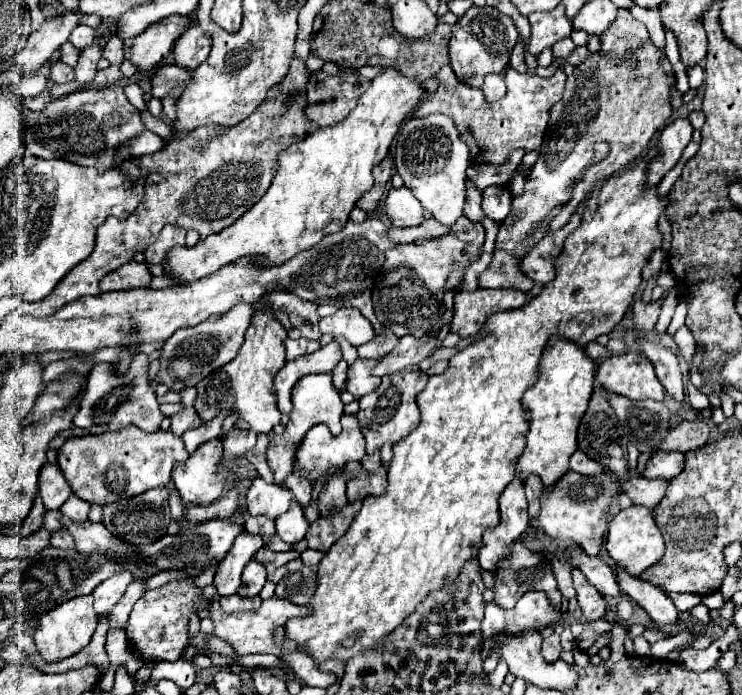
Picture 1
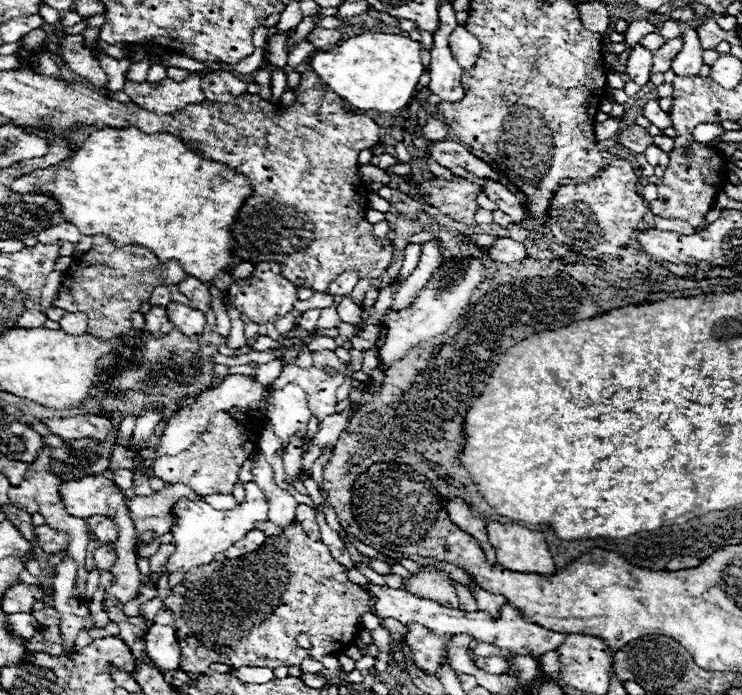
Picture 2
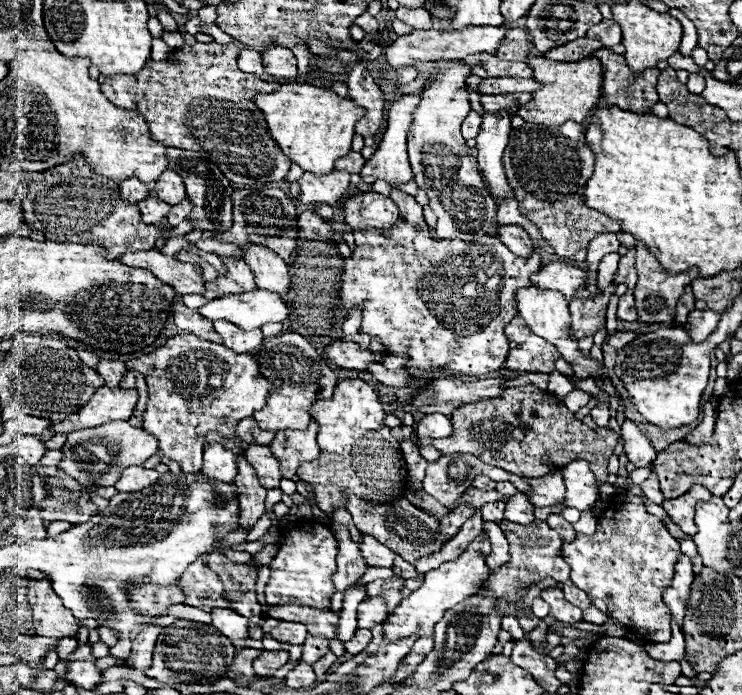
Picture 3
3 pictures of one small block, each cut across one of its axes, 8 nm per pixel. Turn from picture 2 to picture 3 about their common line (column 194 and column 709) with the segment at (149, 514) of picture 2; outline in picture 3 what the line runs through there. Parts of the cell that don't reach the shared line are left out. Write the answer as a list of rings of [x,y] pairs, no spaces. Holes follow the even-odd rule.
[[[696,486],[696,488],[690,488],[684,496],[676,498],[676,500],[664,500],[662,508],[668,512],[672,522],[680,526],[680,530],[684,534],[694,536],[698,532],[698,528],[694,524],[694,506],[696,506],[696,500],[710,500],[710,496],[712,494],[704,486]]]

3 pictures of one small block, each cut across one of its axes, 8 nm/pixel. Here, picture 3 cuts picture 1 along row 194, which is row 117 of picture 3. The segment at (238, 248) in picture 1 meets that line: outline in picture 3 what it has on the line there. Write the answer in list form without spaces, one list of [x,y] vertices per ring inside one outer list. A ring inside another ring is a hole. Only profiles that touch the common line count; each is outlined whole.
[[[282,84],[276,92],[258,94],[254,102],[264,112],[270,136],[278,148],[304,172],[312,174],[334,170],[334,162],[350,152],[354,126],[364,116],[364,108],[358,108],[356,102],[312,84]]]

